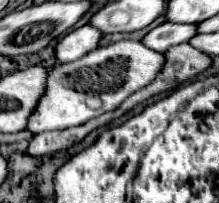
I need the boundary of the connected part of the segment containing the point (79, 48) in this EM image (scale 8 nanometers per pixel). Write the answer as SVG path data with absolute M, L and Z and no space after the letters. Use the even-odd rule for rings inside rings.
M90 24L82 26L58 42L56 58L60 62L74 62L74 60L86 56L88 52L96 50L100 46L100 38L102 38L100 30L96 30Z

